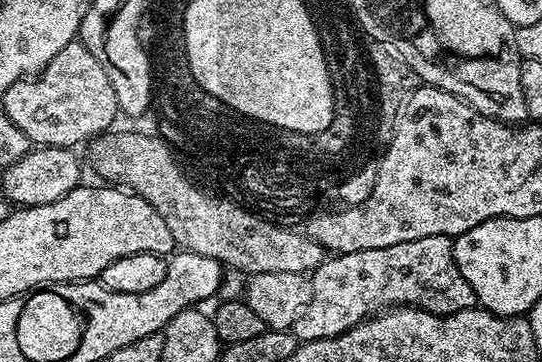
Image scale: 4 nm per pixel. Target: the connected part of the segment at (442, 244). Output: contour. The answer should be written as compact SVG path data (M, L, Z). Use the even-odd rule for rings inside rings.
M427 236L423 240L411 240L407 244L391 244L391 248L371 248L368 252L347 252L326 257L312 271L313 298L292 324L298 343L334 338L351 327L372 318L394 306L417 306L432 314L454 314L474 309L478 305L471 284L463 280L463 272L455 264L453 239L447 236Z

